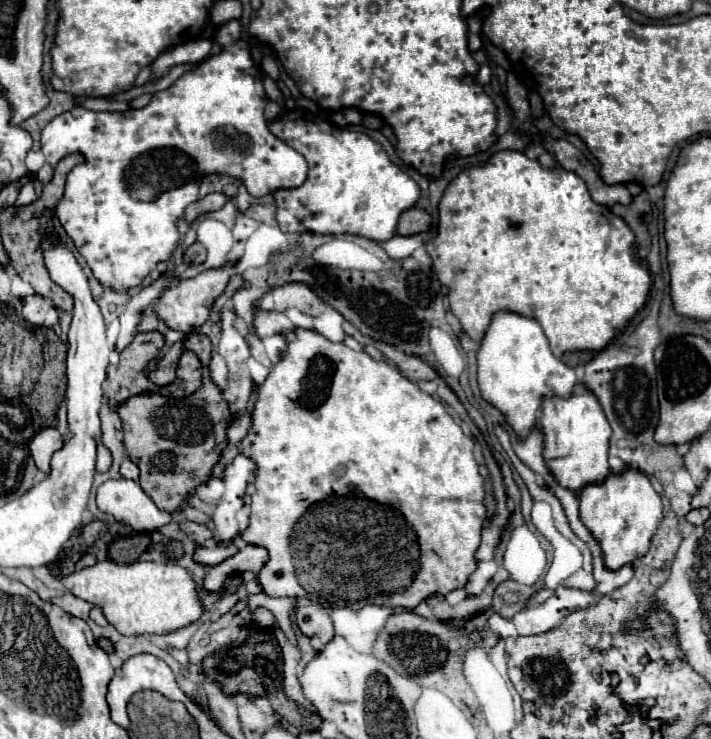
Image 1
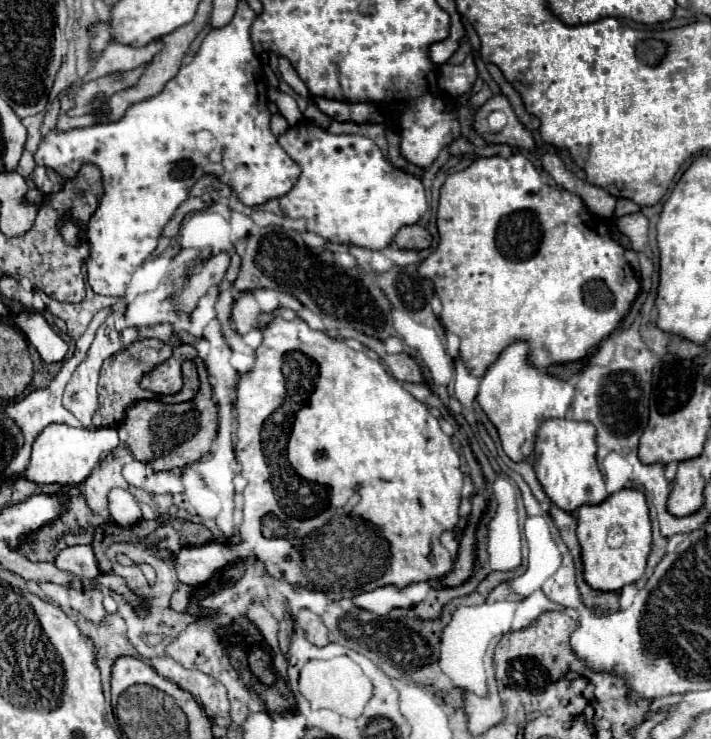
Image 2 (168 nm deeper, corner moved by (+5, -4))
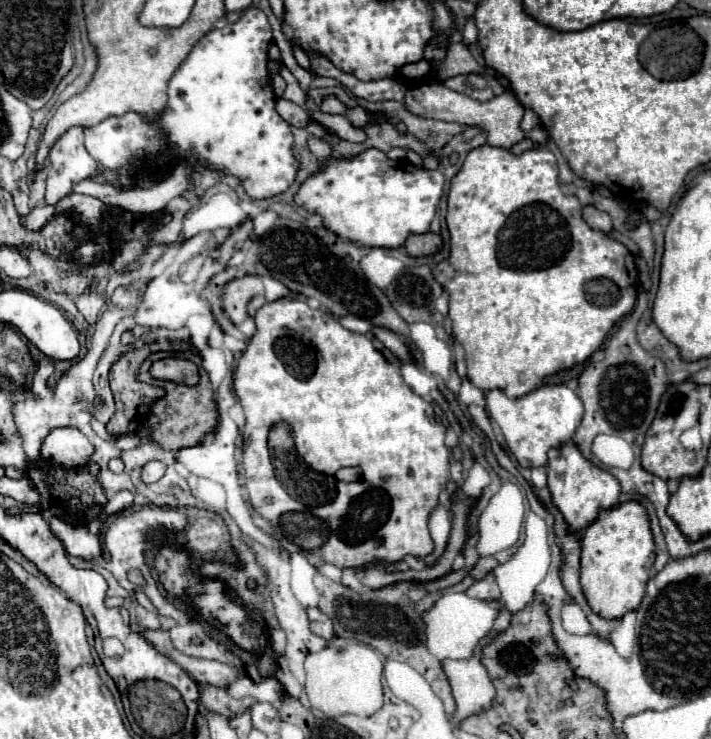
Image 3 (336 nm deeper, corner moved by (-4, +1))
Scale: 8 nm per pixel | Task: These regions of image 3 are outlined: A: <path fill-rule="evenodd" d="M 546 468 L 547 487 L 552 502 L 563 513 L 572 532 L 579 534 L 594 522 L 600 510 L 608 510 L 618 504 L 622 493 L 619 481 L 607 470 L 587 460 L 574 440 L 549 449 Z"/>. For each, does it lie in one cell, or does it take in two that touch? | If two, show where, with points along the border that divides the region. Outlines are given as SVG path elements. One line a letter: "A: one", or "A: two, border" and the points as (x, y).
A: one

